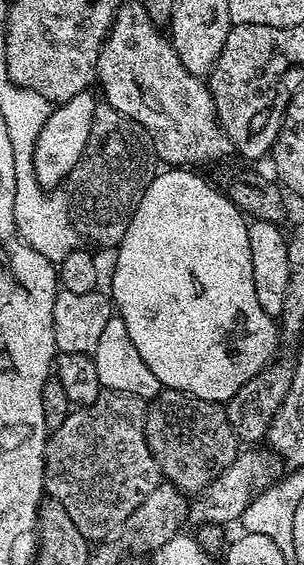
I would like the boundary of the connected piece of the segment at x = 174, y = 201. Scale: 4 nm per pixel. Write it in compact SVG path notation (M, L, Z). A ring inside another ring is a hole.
M166 168L158 173L156 180L148 184L144 192L144 200L136 208L132 216L132 224L128 224L128 232L124 232L122 241L116 247L118 255L114 258L114 275L110 278L109 297L117 317L124 320L128 327L128 336L132 336L132 344L136 344L136 352L144 359L144 364L152 368L159 387L168 390L179 390L185 394L196 396L200 400L221 402L226 404L248 384L252 376L275 361L280 345L279 323L275 315L266 314L260 308L260 300L256 300L256 284L252 280L252 248L248 248L248 232L250 227L241 210L226 197L221 189L209 186L198 174L193 174L190 168Z

